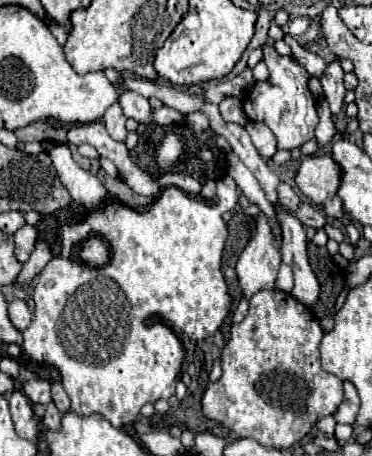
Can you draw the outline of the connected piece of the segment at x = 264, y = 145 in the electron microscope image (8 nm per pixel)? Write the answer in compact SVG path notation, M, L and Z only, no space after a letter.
M249 122L247 124L247 132L257 148L257 152L263 158L271 158L277 152L277 142L273 140L273 132L269 132L269 128L265 128L265 124L261 122Z

